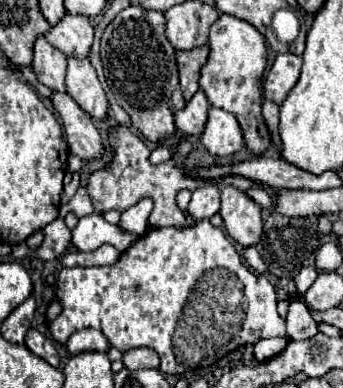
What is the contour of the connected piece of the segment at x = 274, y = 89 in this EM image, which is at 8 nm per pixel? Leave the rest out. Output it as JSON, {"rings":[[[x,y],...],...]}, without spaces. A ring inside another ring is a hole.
{"rings":[[[277,54],[273,68],[265,80],[265,98],[267,100],[275,100],[277,104],[281,104],[287,96],[287,92],[297,84],[299,80],[299,72],[301,72],[301,64],[303,58],[297,54]]]}

